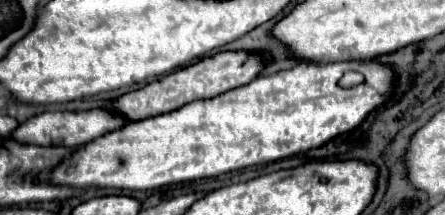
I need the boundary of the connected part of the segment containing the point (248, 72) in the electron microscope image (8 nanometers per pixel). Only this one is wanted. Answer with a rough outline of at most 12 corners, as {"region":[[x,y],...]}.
{"region":[[220,52],[108,108],[142,120],[258,78],[264,60]]}

